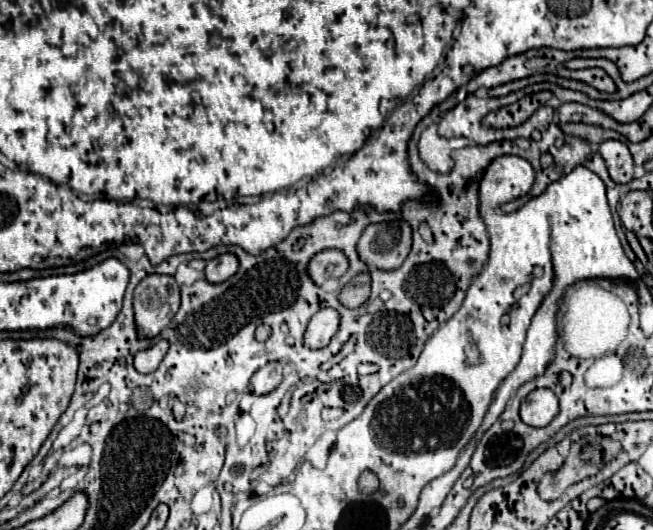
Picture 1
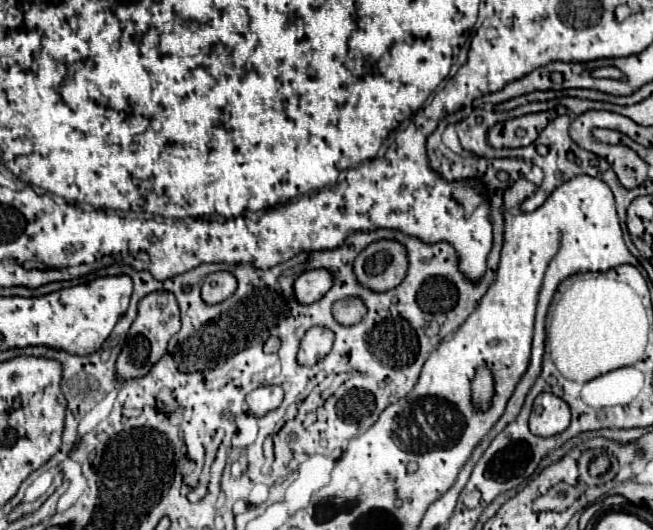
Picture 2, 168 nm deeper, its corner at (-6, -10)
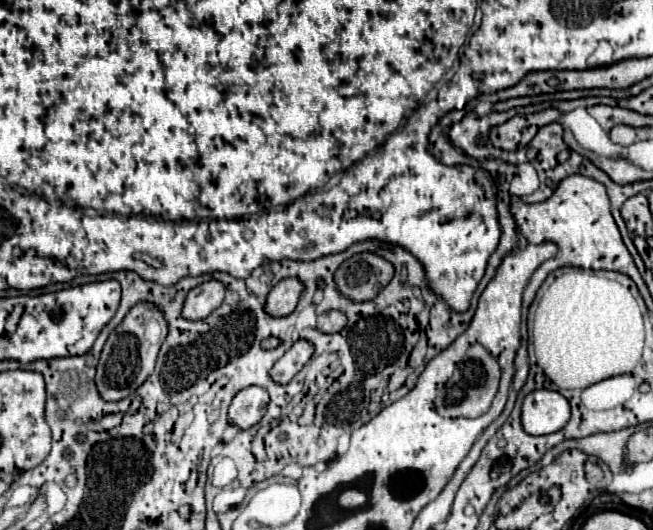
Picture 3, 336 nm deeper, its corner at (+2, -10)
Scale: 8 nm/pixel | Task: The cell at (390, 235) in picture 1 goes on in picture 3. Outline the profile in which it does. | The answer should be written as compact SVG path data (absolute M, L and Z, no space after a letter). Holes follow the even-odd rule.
M358 253L346 259L336 275L334 281L338 291L352 301L370 301L386 283L394 277L394 265L380 257L378 253Z

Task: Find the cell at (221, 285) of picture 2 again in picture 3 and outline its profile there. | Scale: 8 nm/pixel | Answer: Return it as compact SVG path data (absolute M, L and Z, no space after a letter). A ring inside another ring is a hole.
M212 279L212 281L206 281L198 287L194 287L188 297L186 297L186 303L184 303L184 311L182 315L190 321L198 321L198 319L204 319L206 315L210 315L216 307L222 305L224 301L224 293L226 293L226 287Z

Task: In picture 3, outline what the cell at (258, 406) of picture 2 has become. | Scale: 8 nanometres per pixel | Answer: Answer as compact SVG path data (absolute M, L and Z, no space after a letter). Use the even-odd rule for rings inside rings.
M246 387L242 389L234 399L232 405L228 409L230 421L234 425L238 425L240 429L248 429L252 425L256 425L268 407L268 391L262 387Z

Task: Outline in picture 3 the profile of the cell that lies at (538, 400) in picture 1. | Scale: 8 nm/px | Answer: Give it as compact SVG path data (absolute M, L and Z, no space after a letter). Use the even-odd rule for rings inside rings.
M538 389L526 395L522 405L522 427L528 435L560 431L570 419L570 403L558 391Z

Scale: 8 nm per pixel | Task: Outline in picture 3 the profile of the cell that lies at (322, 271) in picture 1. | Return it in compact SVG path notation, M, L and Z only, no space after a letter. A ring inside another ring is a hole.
M294 277L282 279L270 291L270 295L266 299L266 311L270 311L270 315L278 315L278 317L290 315L294 311L294 307L298 305L302 293L304 293L304 285L300 279L294 279Z

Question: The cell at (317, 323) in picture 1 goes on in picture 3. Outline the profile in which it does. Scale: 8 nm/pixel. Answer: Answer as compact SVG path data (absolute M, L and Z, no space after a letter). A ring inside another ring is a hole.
M296 339L294 345L278 359L278 363L272 367L270 375L276 383L290 383L292 377L308 363L308 359L314 353L314 345L306 339Z

